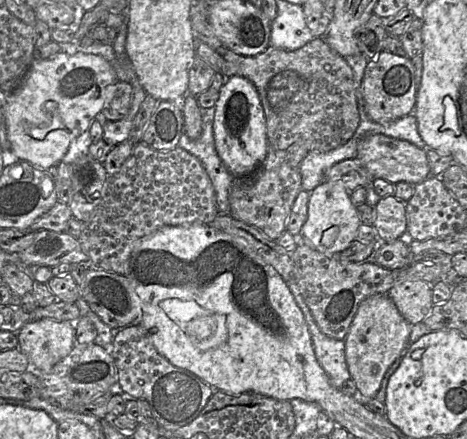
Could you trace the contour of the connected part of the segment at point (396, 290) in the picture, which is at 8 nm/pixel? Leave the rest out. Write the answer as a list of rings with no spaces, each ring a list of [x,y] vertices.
[[[398,280],[389,290],[388,296],[412,326],[423,322],[434,305],[432,284],[423,280]]]

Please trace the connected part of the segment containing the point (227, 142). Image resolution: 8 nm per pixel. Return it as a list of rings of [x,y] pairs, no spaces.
[[[241,76],[227,79],[215,105],[213,132],[216,151],[234,178],[253,173],[264,162],[268,150],[266,118],[257,89],[251,81]]]

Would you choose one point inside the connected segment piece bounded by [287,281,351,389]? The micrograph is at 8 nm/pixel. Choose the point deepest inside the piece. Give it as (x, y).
(330, 353)

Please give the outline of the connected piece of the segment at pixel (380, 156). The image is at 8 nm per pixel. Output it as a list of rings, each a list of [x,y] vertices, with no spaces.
[[[369,134],[361,138],[357,143],[356,159],[373,179],[381,178],[393,184],[407,182],[416,185],[431,176],[426,148],[384,134]]]

